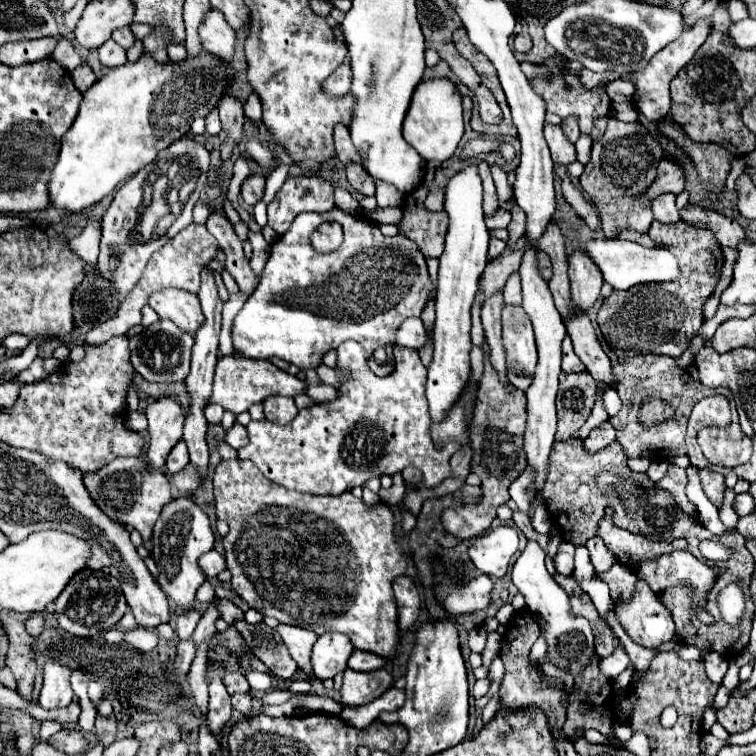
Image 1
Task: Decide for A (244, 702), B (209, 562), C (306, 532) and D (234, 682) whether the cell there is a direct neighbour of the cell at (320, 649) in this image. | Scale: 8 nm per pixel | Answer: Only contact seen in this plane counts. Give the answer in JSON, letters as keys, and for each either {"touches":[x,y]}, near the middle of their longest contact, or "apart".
{"A":"apart","B":"apart","C":{"touches":[340,632]},"D":"apart"}

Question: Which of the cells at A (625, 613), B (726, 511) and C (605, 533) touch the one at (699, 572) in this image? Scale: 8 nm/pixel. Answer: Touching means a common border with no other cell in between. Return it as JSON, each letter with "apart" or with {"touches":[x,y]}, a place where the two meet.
{"A":{"touches":[648,585]},"B":"apart","C":{"touches":[659,556]}}

